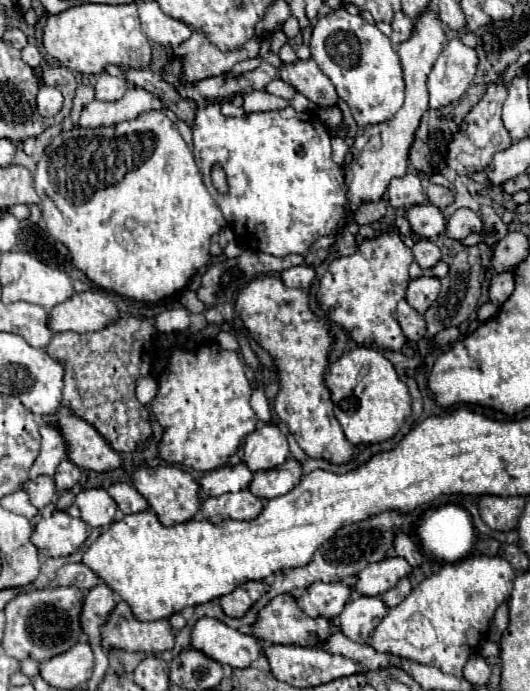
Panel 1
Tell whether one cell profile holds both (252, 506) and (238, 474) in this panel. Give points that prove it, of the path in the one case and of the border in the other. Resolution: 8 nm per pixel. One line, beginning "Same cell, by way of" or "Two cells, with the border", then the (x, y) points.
Two cells, with the border (202, 500), (208, 499), (210, 496), (218, 497), (219, 495), (224, 495), (225, 493), (236, 493), (237, 491), (250, 488)

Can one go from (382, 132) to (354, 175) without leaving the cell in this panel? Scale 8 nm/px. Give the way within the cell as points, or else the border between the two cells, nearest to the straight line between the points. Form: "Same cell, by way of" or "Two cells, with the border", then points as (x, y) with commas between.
Same cell, by way of (386, 150), (359, 175)

